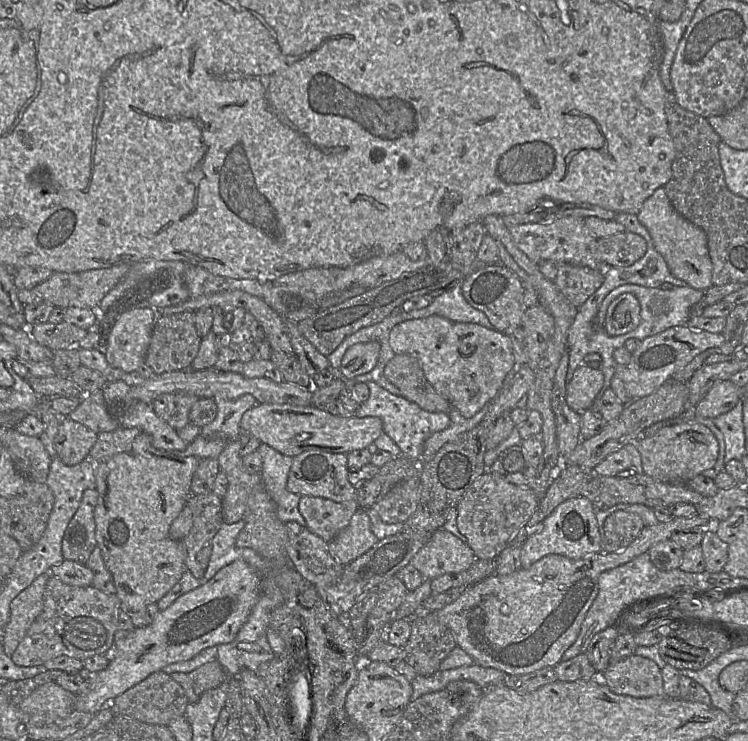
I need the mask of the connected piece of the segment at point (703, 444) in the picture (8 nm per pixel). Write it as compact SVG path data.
M682 423L664 427L653 435L641 438L639 451L643 473L669 484L687 484L689 480L716 464L719 443L713 432L700 423Z

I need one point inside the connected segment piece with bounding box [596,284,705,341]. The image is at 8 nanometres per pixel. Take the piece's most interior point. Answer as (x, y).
(660, 309)

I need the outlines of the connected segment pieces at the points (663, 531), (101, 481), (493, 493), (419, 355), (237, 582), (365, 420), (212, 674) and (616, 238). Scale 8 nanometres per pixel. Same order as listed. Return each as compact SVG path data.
M697 513L689 517L673 517L672 519L666 522L658 522L655 525L644 526L639 535L622 551L617 552L600 551L596 553L589 553L579 559L568 558L560 554L548 554L540 558L535 563L533 563L529 568L526 569L521 568L507 575L492 574L488 576L479 583L470 586L454 602L436 611L435 615L443 625L448 627L452 631L455 640L457 642L457 645L473 658L474 663L477 663L483 667L495 668L510 675L523 675L539 670L543 667L554 667L557 663L561 661L561 657L564 651L568 647L570 647L576 640L580 631L581 624L584 620L584 617L587 611L589 610L592 602L594 601L595 597L598 594L598 577L602 572L631 561L640 554L647 552L649 548L654 544L669 539L674 532L690 529L693 527L711 527L711 524L714 524L714 521L704 514Z
M141 432L133 441L130 450L116 454L109 459L95 463L95 489L97 490L98 502L94 510L95 534L97 546L107 570L110 572L116 587L116 595L121 602L121 609L128 613L139 612L152 603L157 603L165 596L172 587L181 579L186 570L186 552L182 541L173 540L169 536L169 529L172 522L178 517L187 504L191 493L191 482L196 472L200 459L195 456L181 457L175 455L171 450L154 448L152 438L149 434Z
M487 470L458 504L457 525L476 559L496 559L520 527L529 520L539 502L539 497L531 488L512 484Z
M442 316L412 319L396 325L390 334L395 354L416 357L426 379L465 418L471 418L497 397L504 379L515 367L508 335L479 324L453 322Z
M244 560L221 568L212 579L203 581L201 586L159 611L149 625L134 628L126 637L114 642L108 666L97 674L88 675L88 692L75 694L76 709L96 714L107 700L114 700L165 666L190 660L205 648L233 641L247 621L260 589L260 574Z
M258 403L248 410L241 420L241 430L251 433L261 443L268 444L287 456L295 457L309 450L348 454L355 450L372 448L375 440L384 433L378 417L342 417L333 415L314 405Z
M214 660L189 673L174 672L170 676L183 687L188 702L196 703L205 691L220 686L228 674L221 664Z
M619 232L597 239L596 259L603 267L630 266L646 252L646 241L633 232Z

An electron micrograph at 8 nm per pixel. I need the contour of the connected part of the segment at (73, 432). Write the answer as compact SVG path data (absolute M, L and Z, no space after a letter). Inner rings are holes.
M69 417L61 418L54 447L57 456L68 466L79 464L88 459L97 441L97 435L86 426Z

